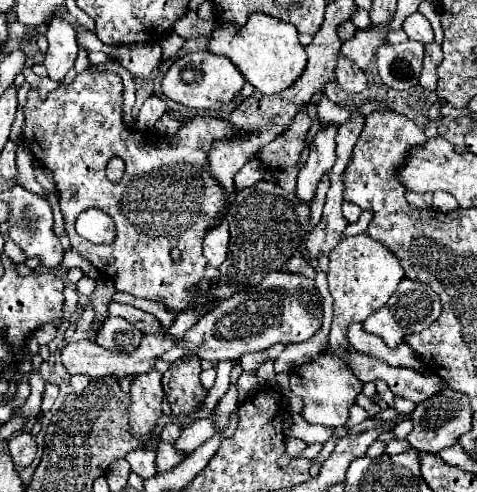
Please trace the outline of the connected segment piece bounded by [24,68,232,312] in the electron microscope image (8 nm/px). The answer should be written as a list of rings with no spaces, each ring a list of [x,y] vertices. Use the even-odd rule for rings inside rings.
[[[86,68],[84,72],[76,74],[74,82],[62,84],[60,88],[48,92],[46,98],[40,98],[38,90],[30,90],[24,114],[24,142],[32,150],[36,160],[54,174],[56,190],[60,196],[60,210],[66,220],[72,248],[86,260],[90,260],[102,274],[110,276],[120,292],[162,302],[168,310],[174,312],[184,310],[190,304],[188,290],[202,280],[204,268],[208,264],[202,254],[202,238],[210,222],[226,212],[226,194],[212,178],[206,154],[212,140],[232,136],[232,126],[228,124],[228,120],[194,116],[180,128],[180,132],[172,136],[132,130],[122,122],[122,78],[116,72],[100,72],[94,68]],[[112,156],[120,156],[126,164],[126,174],[118,186],[106,180],[106,164]],[[90,206],[106,212],[114,220],[116,240],[112,244],[98,246],[76,234],[76,216]],[[172,248],[178,248],[182,252],[180,260],[174,260],[170,256]]]

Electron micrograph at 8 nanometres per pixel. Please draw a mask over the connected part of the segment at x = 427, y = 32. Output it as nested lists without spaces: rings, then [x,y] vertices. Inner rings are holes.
[[[414,12],[412,16],[408,16],[404,20],[404,32],[408,34],[410,40],[420,40],[424,44],[428,44],[428,42],[434,40],[432,26],[430,26],[430,22],[420,12]]]

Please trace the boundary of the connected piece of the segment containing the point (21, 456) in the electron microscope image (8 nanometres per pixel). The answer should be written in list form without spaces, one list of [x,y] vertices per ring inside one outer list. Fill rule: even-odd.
[[[20,430],[20,434],[14,434],[6,440],[8,454],[12,456],[16,466],[28,466],[34,460],[36,454],[36,440],[28,430]]]

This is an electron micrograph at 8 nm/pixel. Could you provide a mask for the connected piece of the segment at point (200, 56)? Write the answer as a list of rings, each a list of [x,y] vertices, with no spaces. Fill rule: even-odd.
[[[192,52],[180,56],[162,80],[162,92],[170,100],[188,108],[218,108],[238,96],[242,86],[244,76],[240,74],[240,70],[226,56],[216,56],[212,52]]]

